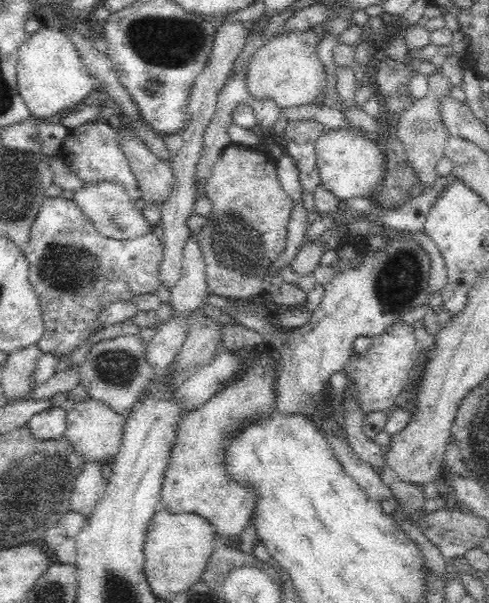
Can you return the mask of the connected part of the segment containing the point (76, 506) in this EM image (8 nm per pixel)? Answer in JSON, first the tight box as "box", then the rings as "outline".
{"box":[69,462,107,519],"outline":[[[85,462],[76,477],[70,494],[69,510],[87,519],[107,490],[107,480],[102,475],[103,462]]]}

